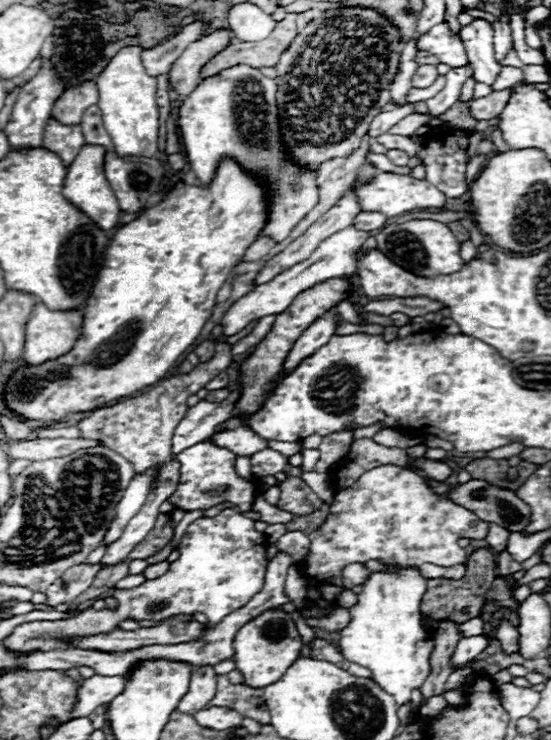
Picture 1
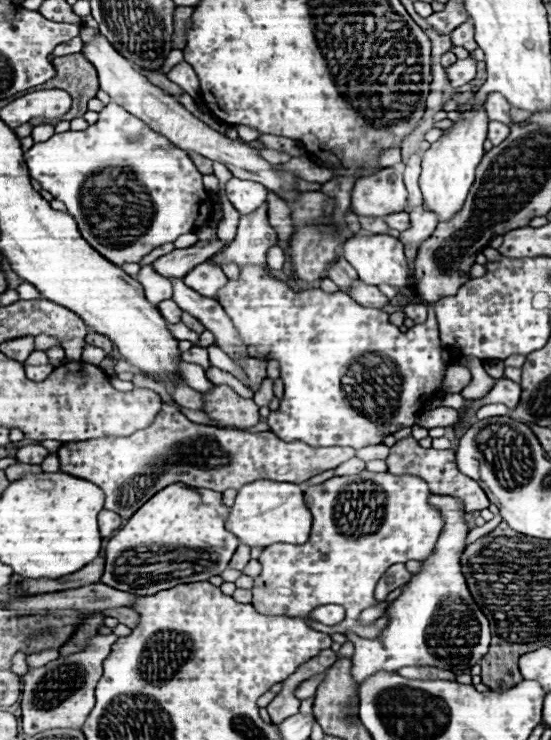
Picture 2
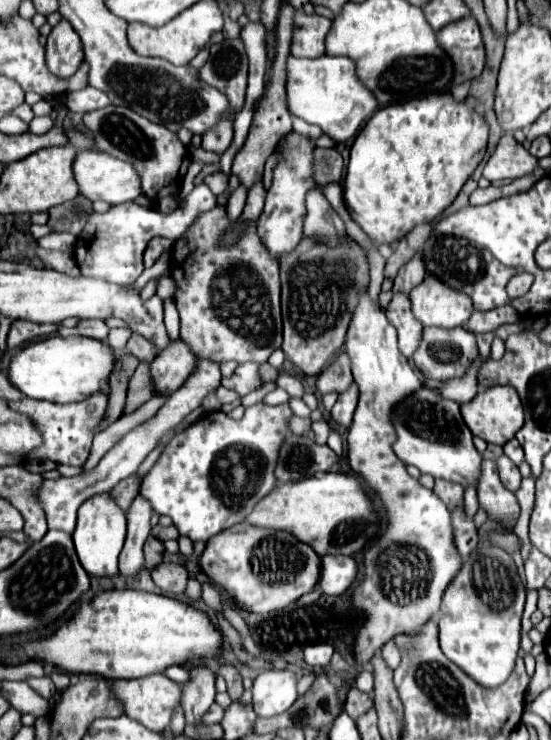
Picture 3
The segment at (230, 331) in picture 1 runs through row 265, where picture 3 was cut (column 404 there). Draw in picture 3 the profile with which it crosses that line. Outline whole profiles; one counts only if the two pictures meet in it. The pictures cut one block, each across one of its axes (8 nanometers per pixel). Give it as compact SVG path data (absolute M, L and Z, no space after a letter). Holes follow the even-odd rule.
M394 294L386 310L386 316L388 316L388 322L398 330L400 352L410 360L412 354L418 350L420 338L422 338L420 322L412 316L412 310L410 310L410 298L404 294Z

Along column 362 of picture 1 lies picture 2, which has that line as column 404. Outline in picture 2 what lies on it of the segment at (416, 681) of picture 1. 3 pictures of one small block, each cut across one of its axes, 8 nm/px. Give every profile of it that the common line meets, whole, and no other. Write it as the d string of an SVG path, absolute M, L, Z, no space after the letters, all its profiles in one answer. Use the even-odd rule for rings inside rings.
M430 494L428 502L444 520L442 534L436 540L432 554L424 558L422 570L412 574L412 578L404 584L402 594L388 604L388 626L380 632L382 638L368 640L348 636L354 642L354 656L350 660L356 688L360 688L360 684L376 672L398 672L402 666L438 666L452 672L466 670L478 664L488 652L488 618L474 602L460 566L460 556L466 548L468 536L464 504L454 496L442 494Z

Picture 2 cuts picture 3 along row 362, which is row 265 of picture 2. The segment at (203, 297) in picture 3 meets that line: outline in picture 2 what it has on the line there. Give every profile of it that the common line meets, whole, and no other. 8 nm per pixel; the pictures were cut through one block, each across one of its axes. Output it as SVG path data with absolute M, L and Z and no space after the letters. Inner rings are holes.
M262 204L258 210L240 216L238 234L234 242L220 254L214 256L214 264L222 266L226 262L234 262L238 266L244 264L266 264L268 248L276 246L276 232L268 224L268 204Z

